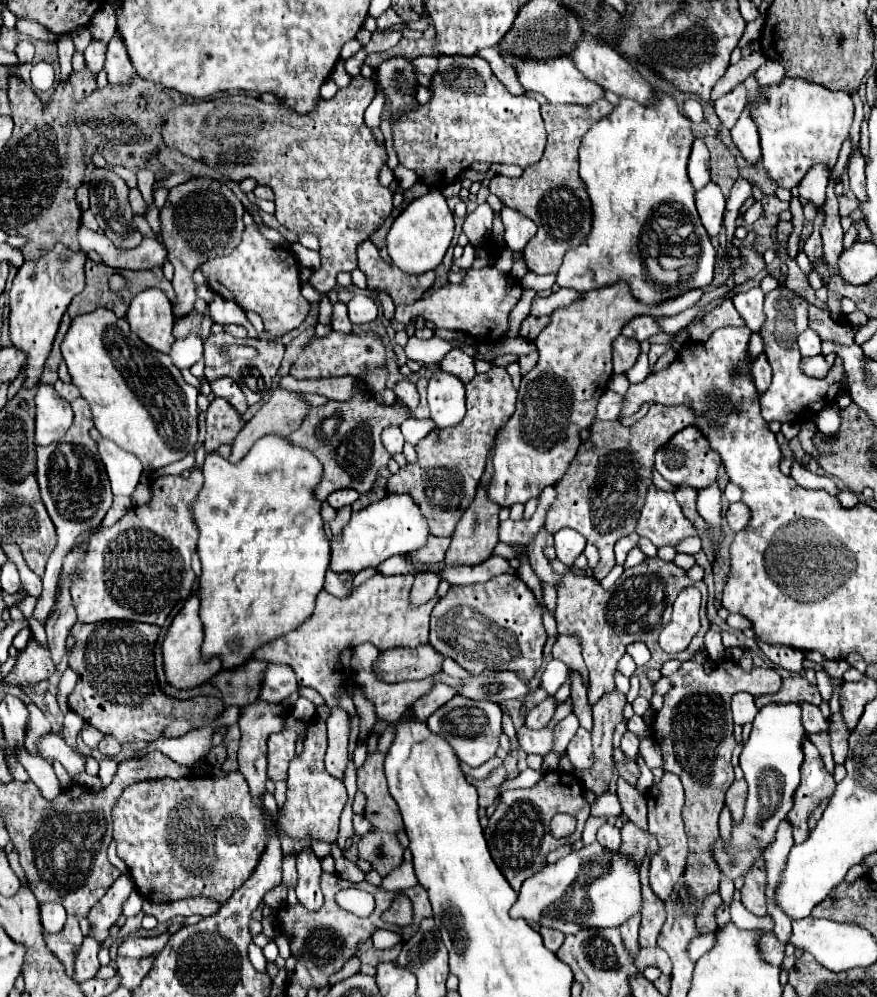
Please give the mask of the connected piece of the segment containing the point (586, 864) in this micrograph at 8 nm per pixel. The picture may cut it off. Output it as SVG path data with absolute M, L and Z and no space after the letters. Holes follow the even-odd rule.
M598 841L582 847L580 851L572 851L570 855L558 859L556 863L548 863L542 871L534 873L530 879L526 879L526 883L522 883L522 889L518 893L518 901L514 903L514 907L510 909L510 915L514 917L522 917L526 921L536 921L544 927L550 929L558 929L564 935L574 935L580 929L606 929L606 927L620 927L624 925L630 917L642 913L642 893L640 893L640 875L638 875L638 863L632 855L620 855L610 853L606 849L602 849L602 845ZM596 861L604 861L604 873L596 875L590 867L590 863Z

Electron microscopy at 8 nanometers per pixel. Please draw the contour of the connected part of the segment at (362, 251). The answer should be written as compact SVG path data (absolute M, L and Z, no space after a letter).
M364 241L358 247L358 269L366 275L370 289L386 291L396 305L414 303L434 287L434 271L422 275L406 275L396 265L386 263L372 241Z

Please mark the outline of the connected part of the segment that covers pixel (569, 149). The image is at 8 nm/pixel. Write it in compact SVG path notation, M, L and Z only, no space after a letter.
M598 99L592 105L550 105L544 103L542 109L542 119L546 123L546 133L548 133L548 143L546 143L546 151L542 155L542 159L536 165L530 165L524 169L522 177L504 177L504 175L496 175L490 183L490 191L508 207L520 211L522 215L530 217L536 225L538 225L538 233L534 235L534 239L530 239L530 243L526 245L524 253L526 253L526 263L530 263L530 271L538 273L538 275L548 275L548 273L556 273L562 265L562 259L566 255L568 249L574 249L576 245L582 245L592 229L592 203L586 191L584 181L578 175L578 147L580 147L580 139L582 135L590 129L592 123L596 123L598 119L606 117L606 113L612 111L612 105L606 99Z

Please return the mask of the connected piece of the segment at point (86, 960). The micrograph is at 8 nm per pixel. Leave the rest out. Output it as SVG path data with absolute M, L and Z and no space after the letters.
M86 937L76 957L76 981L86 981L98 973L100 969L98 951L100 951L100 943L92 937Z

